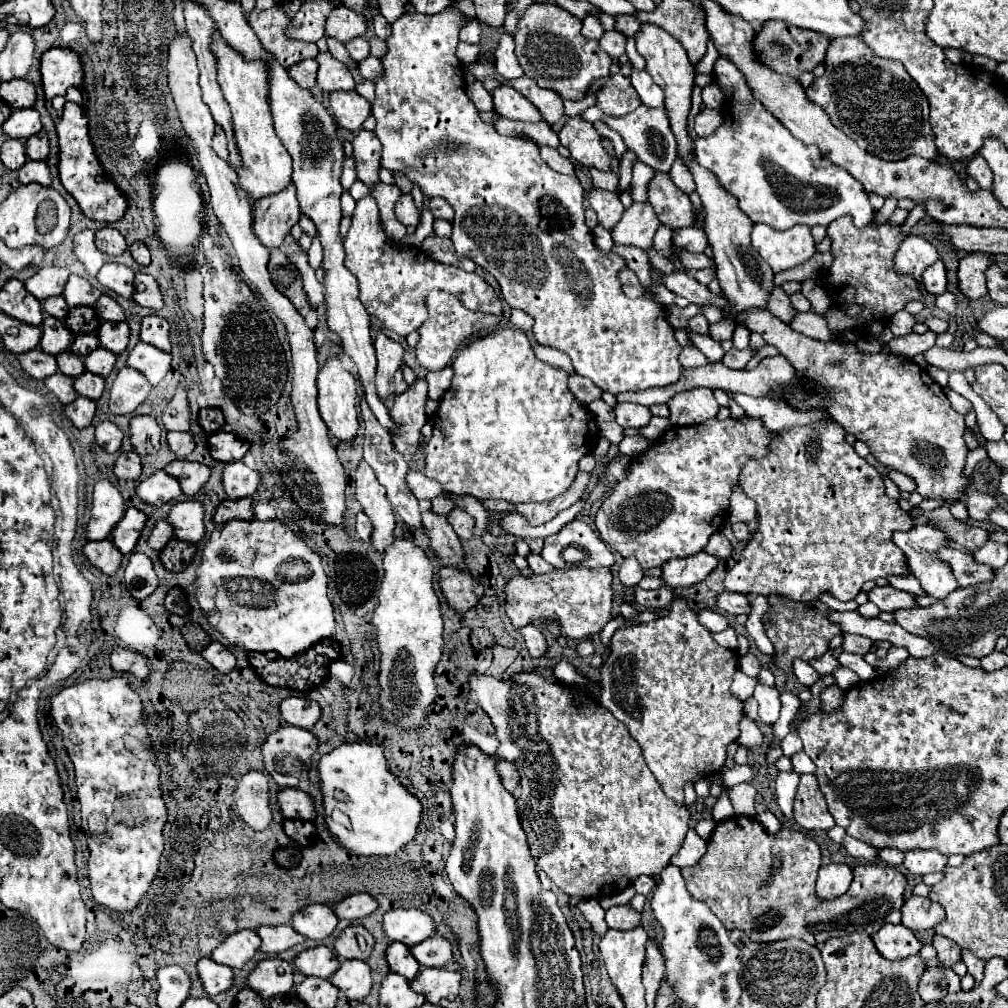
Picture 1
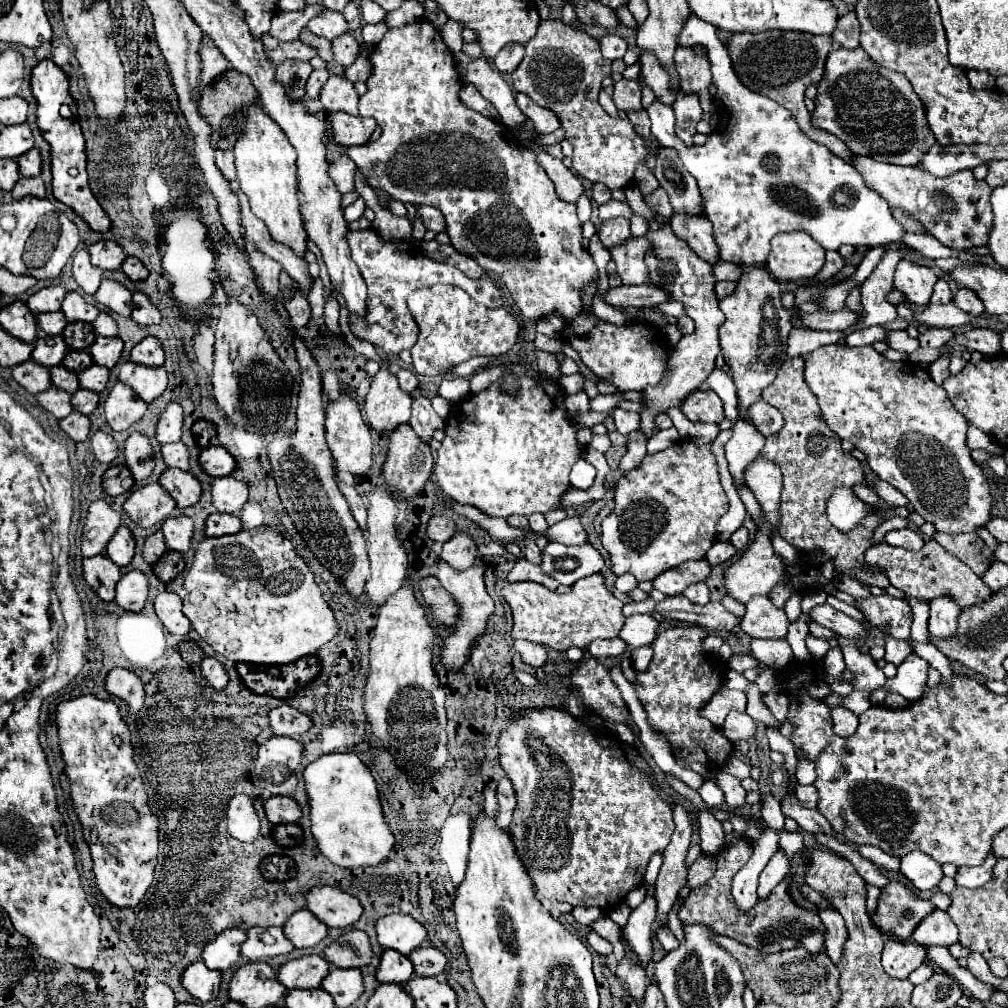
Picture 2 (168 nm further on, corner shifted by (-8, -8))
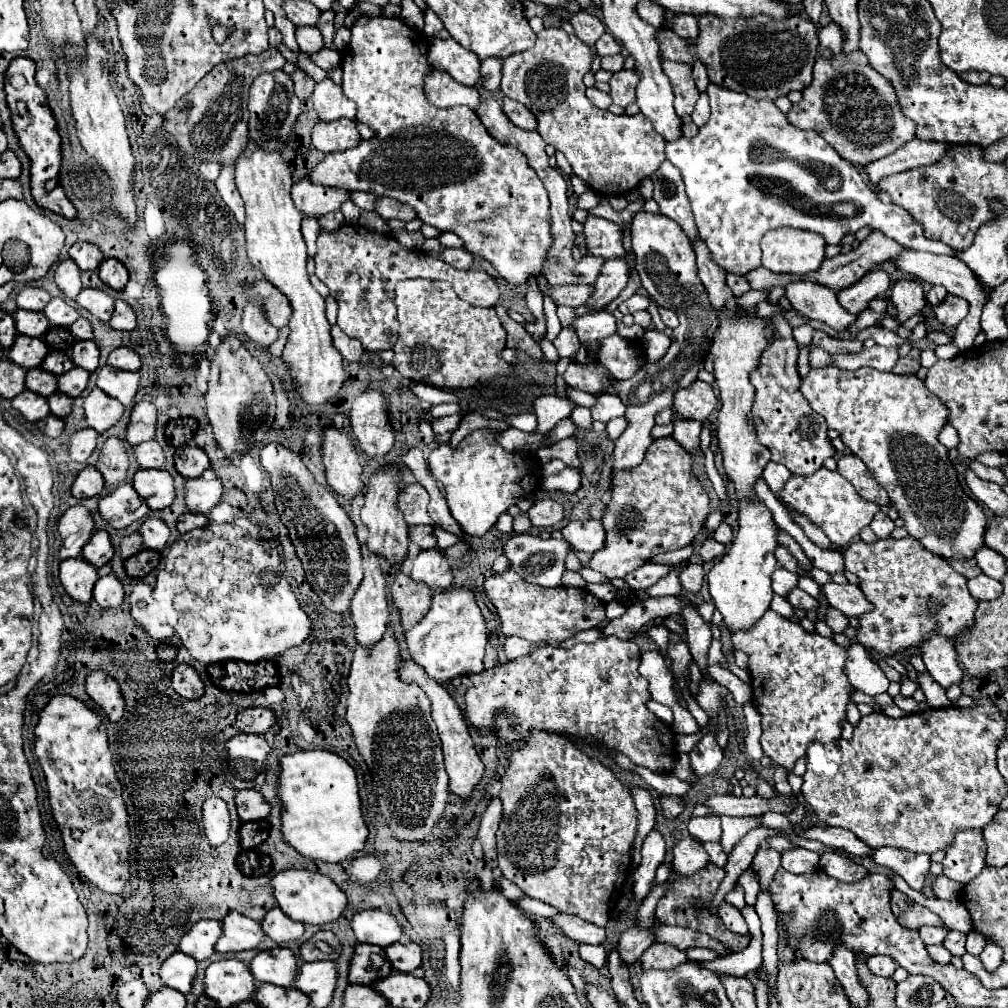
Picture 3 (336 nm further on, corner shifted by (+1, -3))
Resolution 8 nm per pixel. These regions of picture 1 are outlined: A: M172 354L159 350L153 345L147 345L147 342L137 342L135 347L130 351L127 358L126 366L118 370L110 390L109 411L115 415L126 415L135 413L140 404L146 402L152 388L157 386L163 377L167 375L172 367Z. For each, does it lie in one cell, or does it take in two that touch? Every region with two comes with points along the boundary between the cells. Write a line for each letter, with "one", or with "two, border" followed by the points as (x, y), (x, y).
A: two, border (127, 365), (138, 369), (153, 386)

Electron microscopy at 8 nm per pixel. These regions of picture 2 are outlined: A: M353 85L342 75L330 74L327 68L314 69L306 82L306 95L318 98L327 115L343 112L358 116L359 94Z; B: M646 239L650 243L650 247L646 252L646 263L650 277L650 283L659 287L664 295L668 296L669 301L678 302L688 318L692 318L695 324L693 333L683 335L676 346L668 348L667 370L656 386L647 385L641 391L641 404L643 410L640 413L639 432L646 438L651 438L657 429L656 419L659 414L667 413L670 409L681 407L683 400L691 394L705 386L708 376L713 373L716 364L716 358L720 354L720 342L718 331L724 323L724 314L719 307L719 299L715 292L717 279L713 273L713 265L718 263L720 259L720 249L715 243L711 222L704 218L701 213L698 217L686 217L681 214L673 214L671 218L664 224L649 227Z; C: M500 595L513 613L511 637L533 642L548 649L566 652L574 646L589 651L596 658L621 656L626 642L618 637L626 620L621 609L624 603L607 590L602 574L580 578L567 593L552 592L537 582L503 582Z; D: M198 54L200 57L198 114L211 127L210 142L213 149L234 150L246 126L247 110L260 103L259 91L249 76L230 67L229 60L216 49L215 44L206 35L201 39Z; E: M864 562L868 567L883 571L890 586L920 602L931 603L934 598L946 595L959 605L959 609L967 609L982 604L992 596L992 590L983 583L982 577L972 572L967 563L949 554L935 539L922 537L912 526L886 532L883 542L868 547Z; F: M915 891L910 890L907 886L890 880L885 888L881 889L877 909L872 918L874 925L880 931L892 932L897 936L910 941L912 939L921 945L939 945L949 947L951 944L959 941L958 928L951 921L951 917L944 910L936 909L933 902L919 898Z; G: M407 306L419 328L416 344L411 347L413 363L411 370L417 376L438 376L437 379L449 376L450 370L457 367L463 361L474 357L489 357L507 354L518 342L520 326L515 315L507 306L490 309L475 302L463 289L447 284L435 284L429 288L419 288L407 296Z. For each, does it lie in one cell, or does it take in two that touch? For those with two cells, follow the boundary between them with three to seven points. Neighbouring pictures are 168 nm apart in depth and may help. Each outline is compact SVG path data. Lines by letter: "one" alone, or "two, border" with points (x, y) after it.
A: two, border (330, 74), (319, 90), (318, 99)
B: two, border (666, 222), (698, 255), (712, 265)
C: two, border (617, 637), (597, 638), (586, 650)
D: two, border (230, 68), (227, 68), (215, 77), (201, 93)
E: two, border (926, 539), (923, 545), (915, 550), (894, 546), (886, 543), (884, 540)
F: two, border (936, 909), (915, 928), (910, 935), (911, 938)
G: one

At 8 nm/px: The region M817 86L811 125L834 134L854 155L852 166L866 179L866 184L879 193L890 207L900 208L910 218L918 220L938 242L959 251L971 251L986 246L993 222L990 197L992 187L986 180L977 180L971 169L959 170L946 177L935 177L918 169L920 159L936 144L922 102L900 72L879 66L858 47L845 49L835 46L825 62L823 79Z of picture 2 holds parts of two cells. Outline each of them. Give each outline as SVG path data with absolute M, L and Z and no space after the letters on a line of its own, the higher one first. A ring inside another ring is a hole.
M860 47L832 48L823 79L816 86L811 125L834 134L853 155L896 166L918 166L925 152L936 144L923 104L907 78L877 65Z
M854 155L852 166L866 179L866 184L879 193L890 207L900 208L918 220L938 242L959 251L986 246L993 222L990 197L992 187L986 180L977 180L971 169L959 170L946 177L924 173L918 166L896 166Z

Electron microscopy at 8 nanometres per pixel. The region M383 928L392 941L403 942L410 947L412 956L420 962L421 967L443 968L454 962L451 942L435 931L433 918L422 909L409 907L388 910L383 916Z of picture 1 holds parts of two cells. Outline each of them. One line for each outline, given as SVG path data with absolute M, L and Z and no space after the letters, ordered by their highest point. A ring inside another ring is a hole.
M414 907L388 910L383 916L383 928L385 934L387 934L392 941L403 942L403 944L406 944L408 947L419 945L421 942L426 941L427 938L431 938L433 934L437 933L435 931L433 918L429 913Z
M439 933L433 934L431 938L410 949L412 956L420 962L421 967L443 968L454 962L451 942Z

